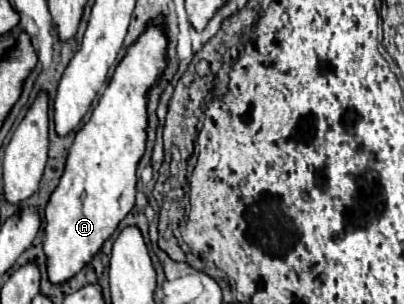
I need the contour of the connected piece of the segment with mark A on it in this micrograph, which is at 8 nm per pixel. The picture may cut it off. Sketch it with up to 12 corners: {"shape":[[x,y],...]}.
{"shape":[[155,18],[129,46],[45,206],[49,282],[81,272],[135,206]]}

